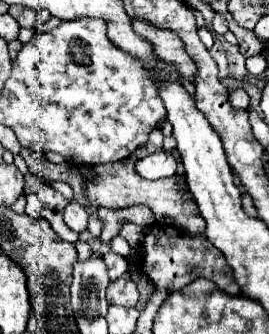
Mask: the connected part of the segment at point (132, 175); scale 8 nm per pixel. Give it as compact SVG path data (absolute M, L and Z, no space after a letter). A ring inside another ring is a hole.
M122 159L116 163L102 163L92 169L92 177L84 177L86 183L86 197L90 207L132 207L132 205L148 205L154 211L154 217L160 225L170 225L176 227L178 231L184 231L188 235L198 235L204 231L204 219L200 219L200 213L196 211L196 205L192 199L188 199L180 187L182 181L174 175L168 179L158 179L158 181L148 181L140 179L134 171L134 161L132 159Z

